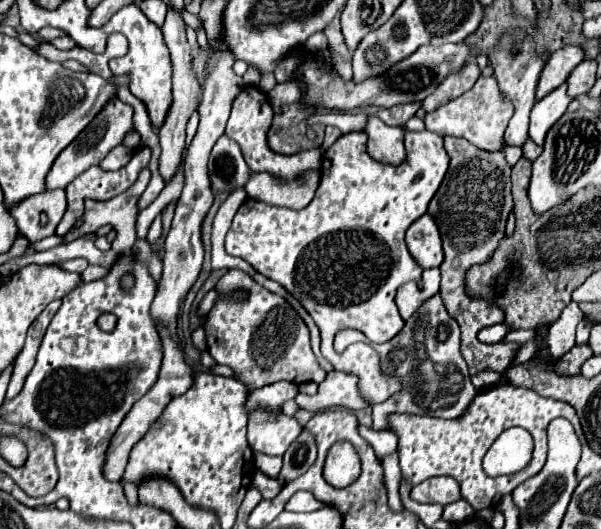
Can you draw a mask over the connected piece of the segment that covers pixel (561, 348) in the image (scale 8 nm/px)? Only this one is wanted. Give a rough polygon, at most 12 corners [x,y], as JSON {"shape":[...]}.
{"shape":[[575,302],[549,326],[545,341],[553,364],[575,344],[583,312]]}

